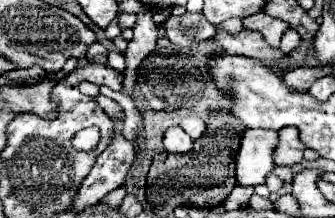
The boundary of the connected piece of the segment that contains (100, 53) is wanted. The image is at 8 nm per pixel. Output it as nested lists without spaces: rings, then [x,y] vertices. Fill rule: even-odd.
[[[94,42],[94,44],[88,48],[88,60],[90,60],[90,62],[102,62],[102,64],[106,64],[106,60],[108,60],[108,50],[106,50],[106,46],[100,44],[100,42]]]

